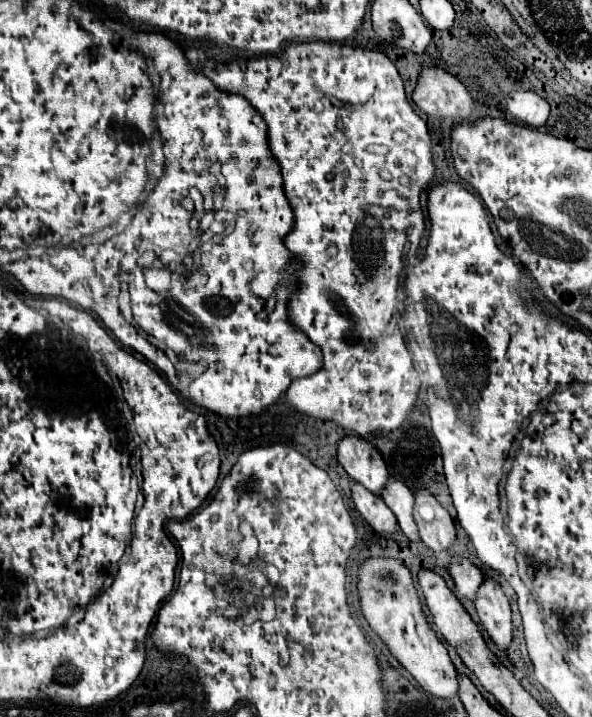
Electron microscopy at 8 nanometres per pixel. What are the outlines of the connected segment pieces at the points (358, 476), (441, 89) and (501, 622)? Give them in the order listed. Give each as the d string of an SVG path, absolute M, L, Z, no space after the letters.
M346 436L338 444L338 462L356 482L362 482L370 492L380 494L384 490L388 470L380 450L358 436Z
M424 66L412 92L414 104L430 118L466 120L472 112L472 96L464 84L438 66Z
M484 578L482 588L478 588L478 598L474 600L478 616L490 638L500 650L508 650L512 642L512 612L510 602L504 596L500 584L492 578Z

